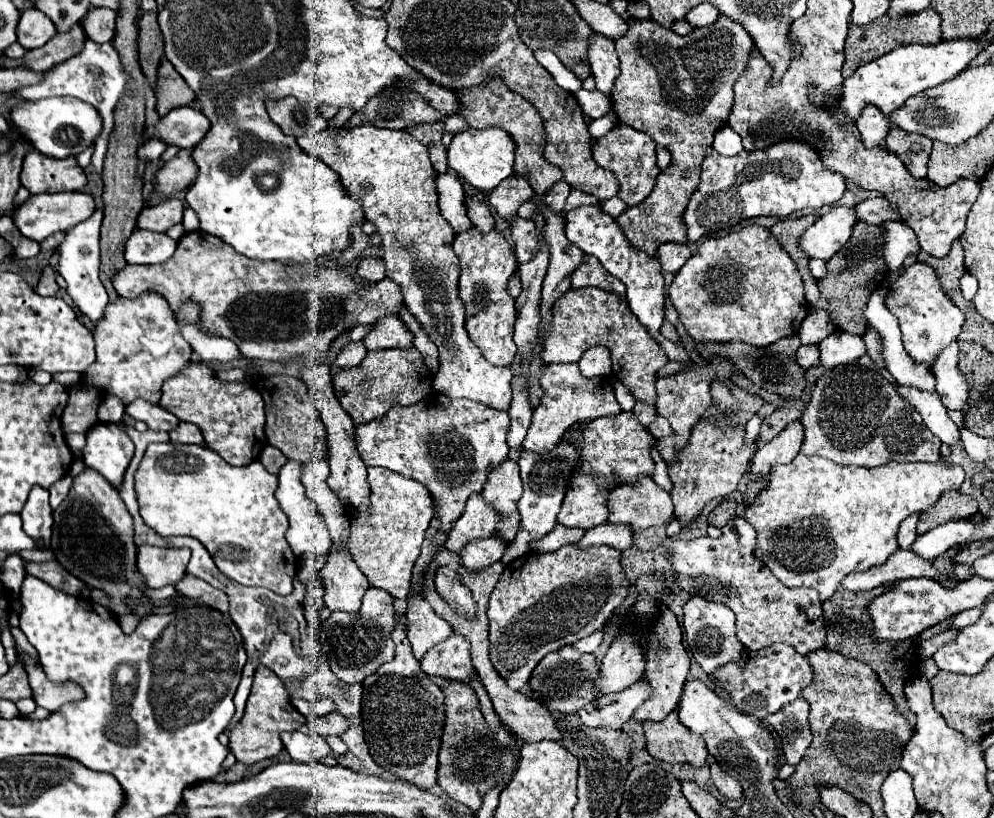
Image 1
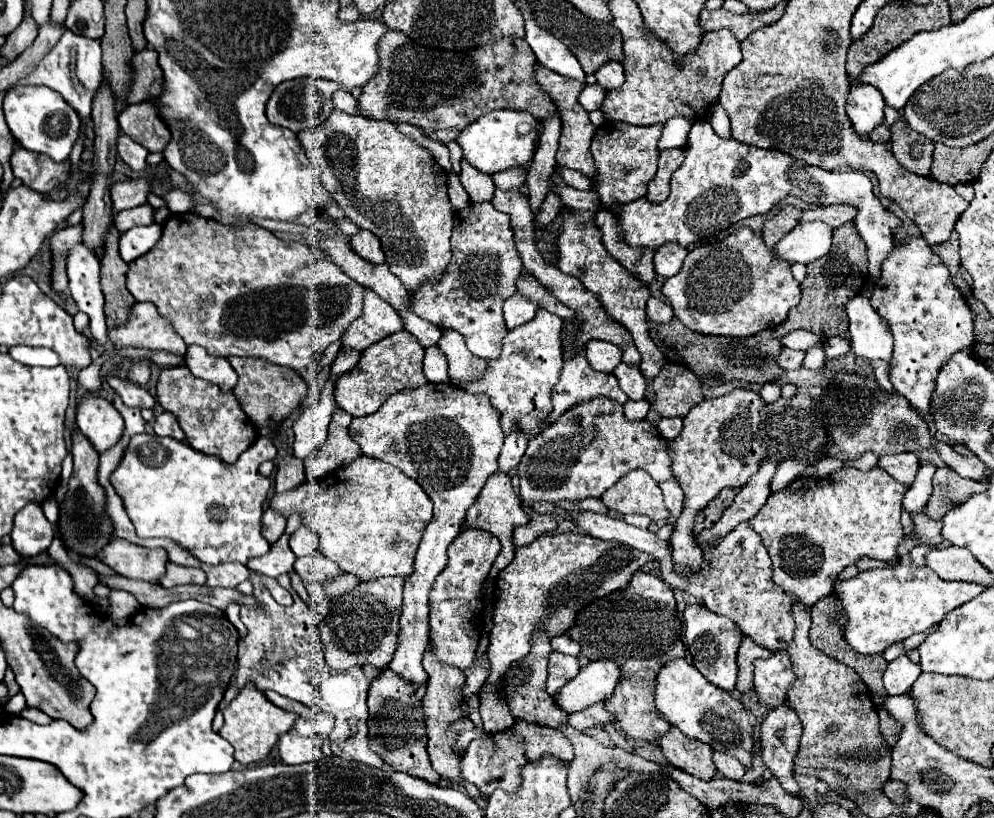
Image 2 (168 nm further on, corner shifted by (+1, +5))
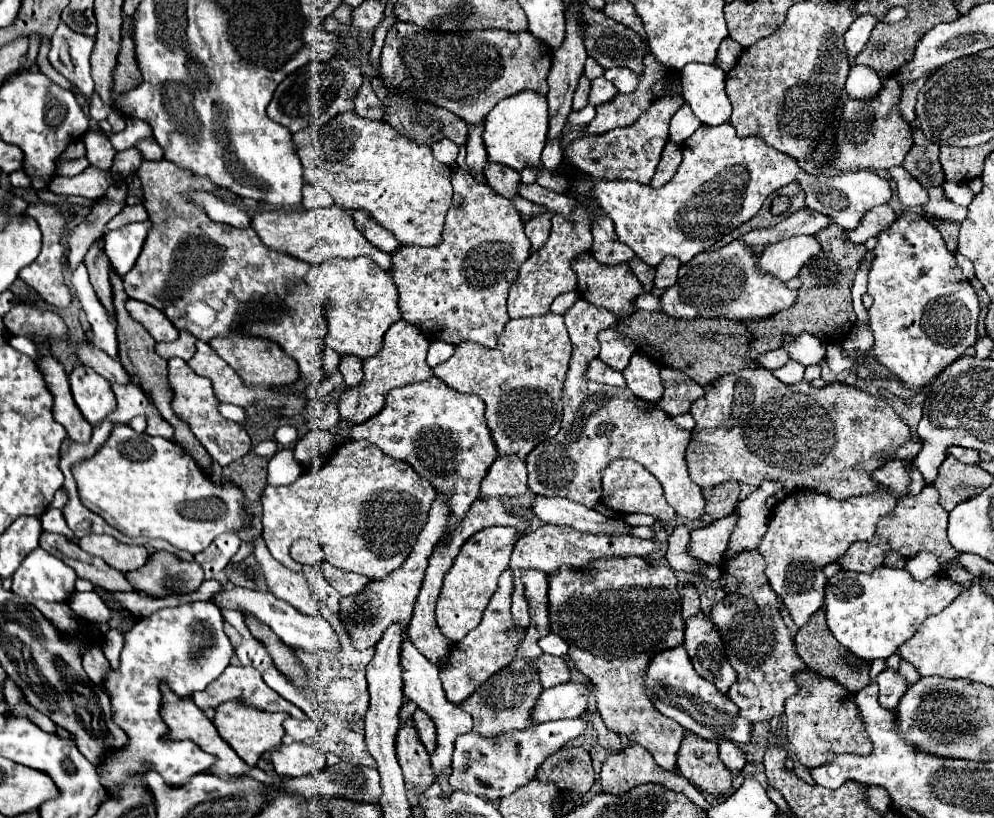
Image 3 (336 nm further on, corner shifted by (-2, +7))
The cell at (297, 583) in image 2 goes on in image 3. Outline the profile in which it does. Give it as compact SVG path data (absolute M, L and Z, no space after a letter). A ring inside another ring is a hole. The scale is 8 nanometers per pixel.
M349 440L311 474L301 474L289 486L265 488L263 538L271 556L295 572L302 571L302 565L289 555L293 540L319 538L329 564L381 580L411 554L433 498L437 492L407 462L383 454L365 440Z

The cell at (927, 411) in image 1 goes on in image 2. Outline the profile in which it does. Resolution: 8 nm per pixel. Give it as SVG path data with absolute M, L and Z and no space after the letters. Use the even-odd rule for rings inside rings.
M908 236L882 262L882 274L870 296L870 304L886 320L894 336L894 352L888 362L894 390L914 408L928 414L940 368L954 352L974 344L972 312L964 296L952 284L948 268L934 256L924 236Z

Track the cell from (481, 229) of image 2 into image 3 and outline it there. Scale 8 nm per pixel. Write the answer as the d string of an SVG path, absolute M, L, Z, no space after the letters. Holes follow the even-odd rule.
M455 168L451 176L455 188L453 206L447 212L443 242L433 248L399 248L393 252L393 282L399 288L399 310L407 322L417 326L427 340L443 340L449 344L477 342L485 348L497 346L497 338L509 322L507 294L517 270L529 258L531 246L523 232L523 218L507 198L495 194L487 184L477 182L469 172Z

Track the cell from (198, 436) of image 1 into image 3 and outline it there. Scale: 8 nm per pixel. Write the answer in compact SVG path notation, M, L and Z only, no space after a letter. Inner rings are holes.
M153 410L147 412L147 430L145 432L151 436L163 436L167 440L173 440L173 426L165 422L159 412L153 412Z

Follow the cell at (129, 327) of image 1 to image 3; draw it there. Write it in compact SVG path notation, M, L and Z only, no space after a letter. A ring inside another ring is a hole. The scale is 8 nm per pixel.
M129 300L127 310L137 322L141 322L149 330L155 342L173 342L179 338L179 330L169 322L169 318L165 318L165 314L161 314L161 310L139 300Z

